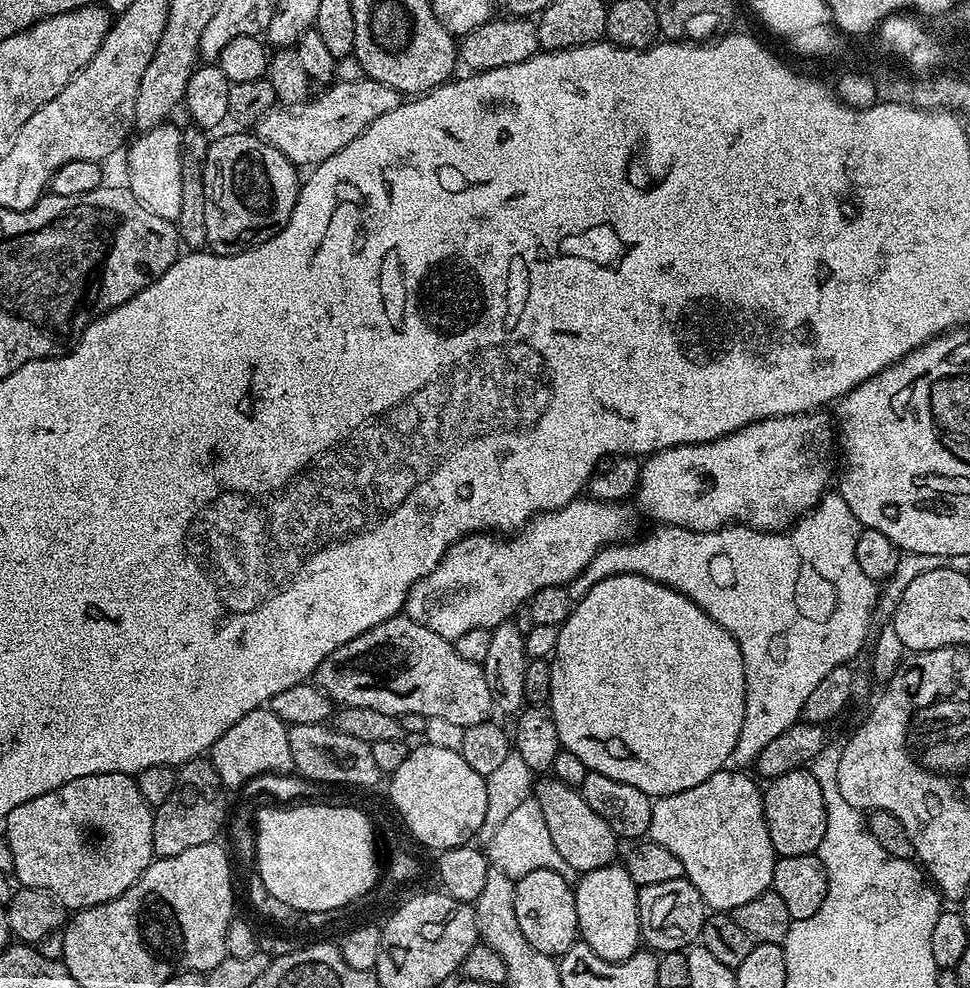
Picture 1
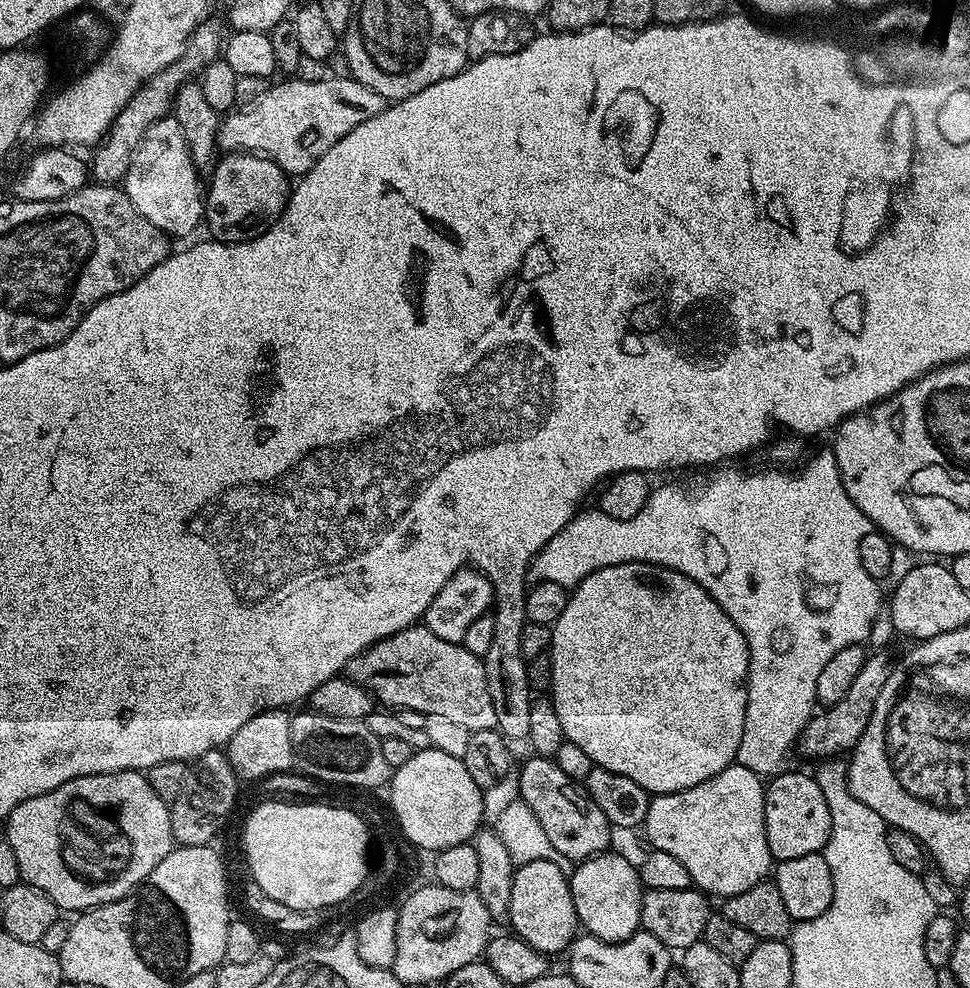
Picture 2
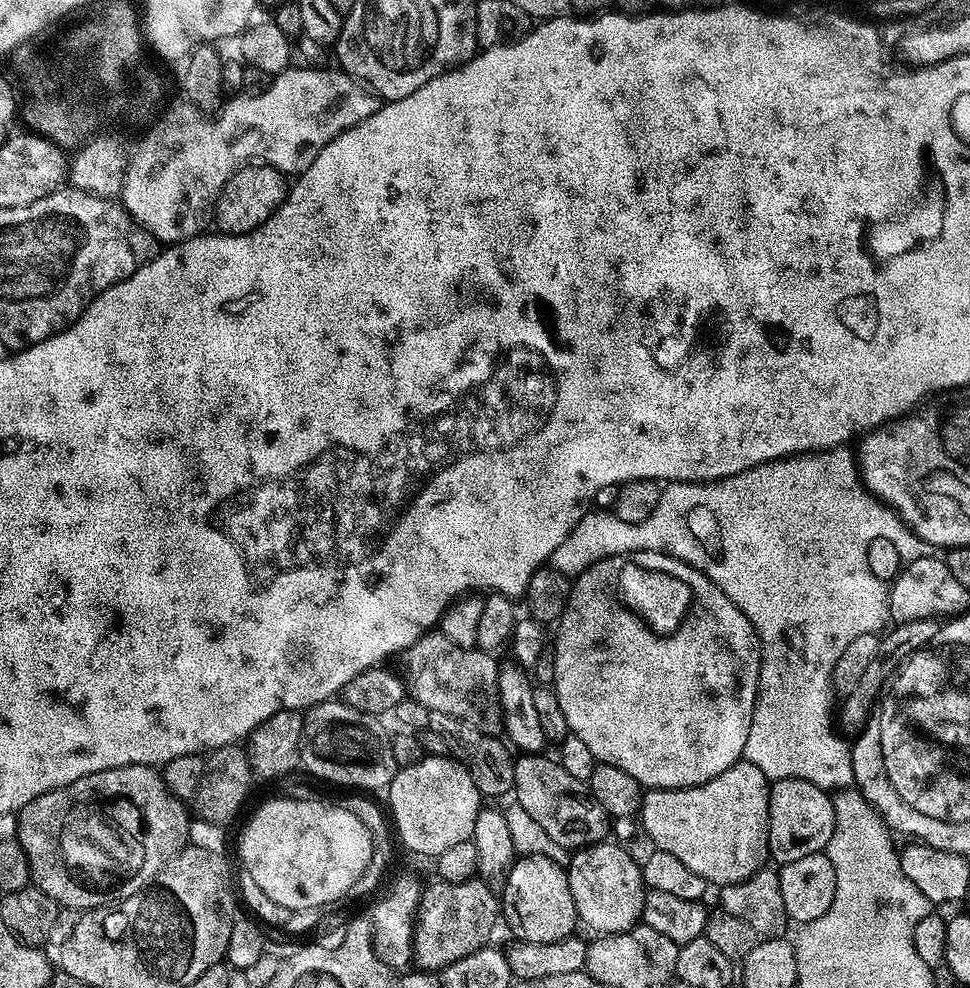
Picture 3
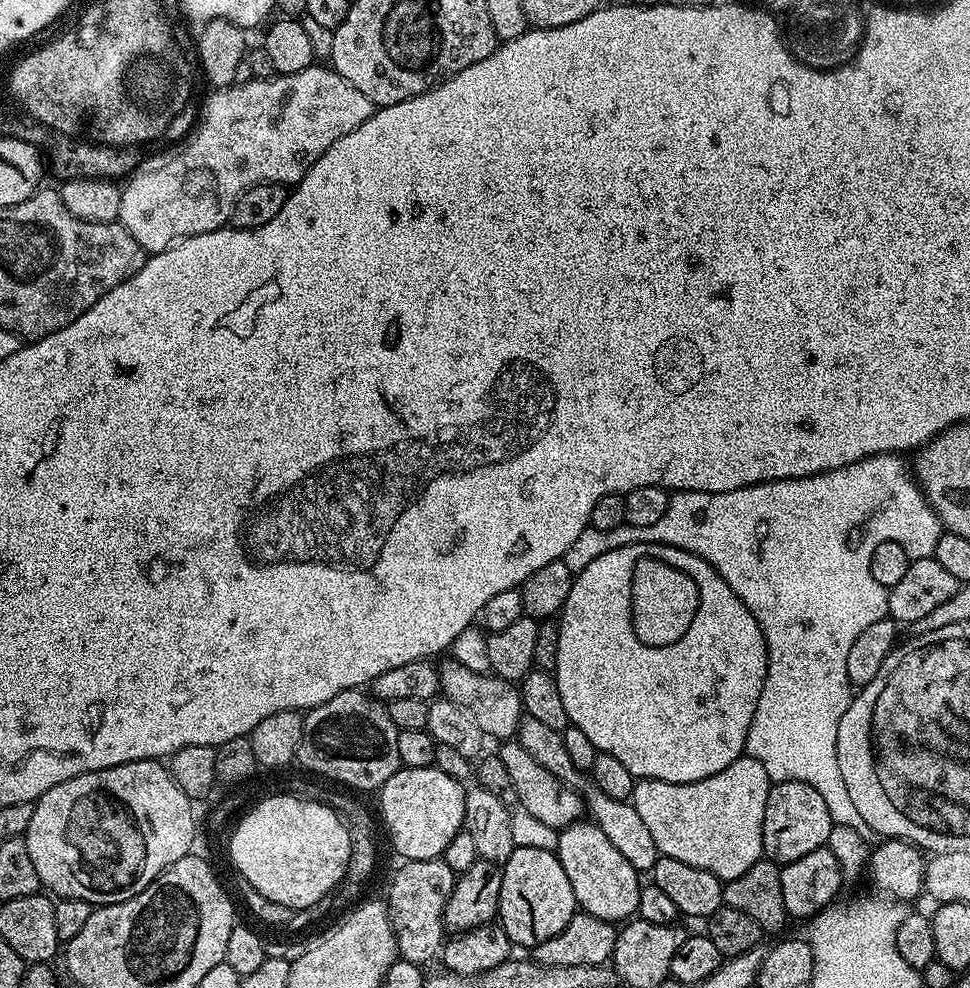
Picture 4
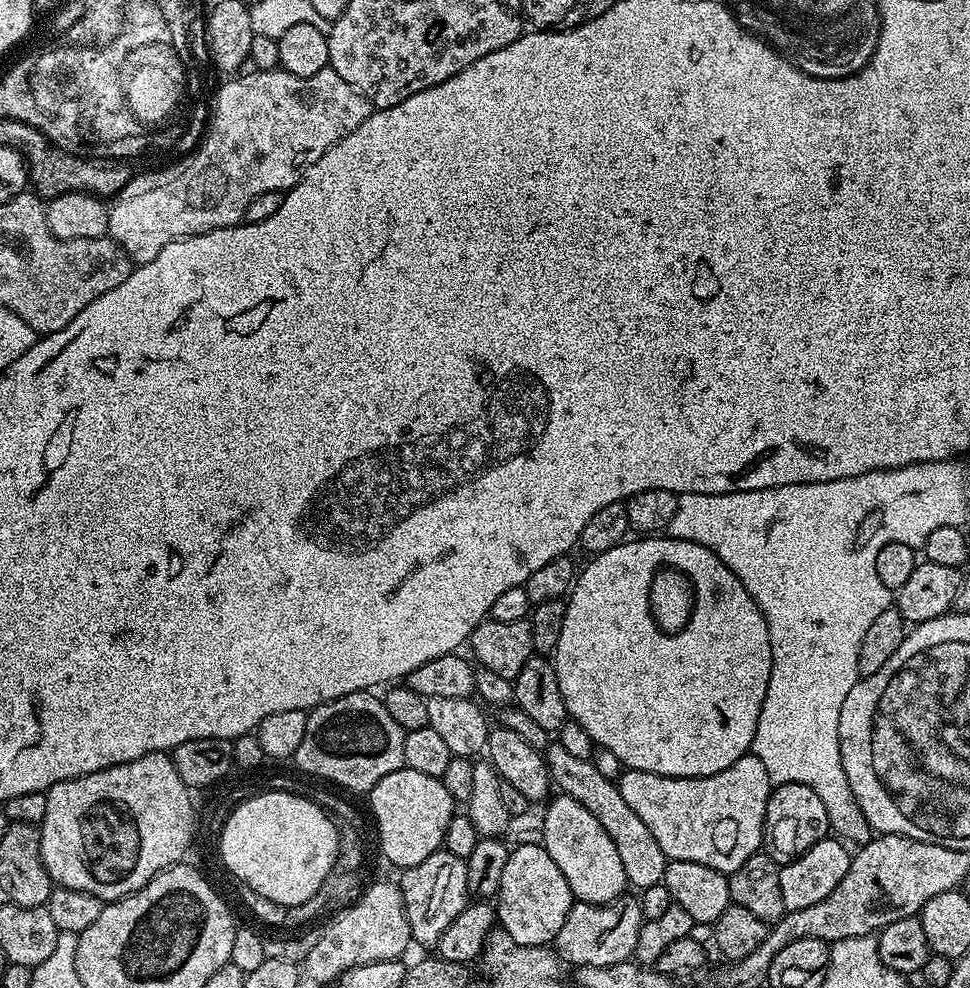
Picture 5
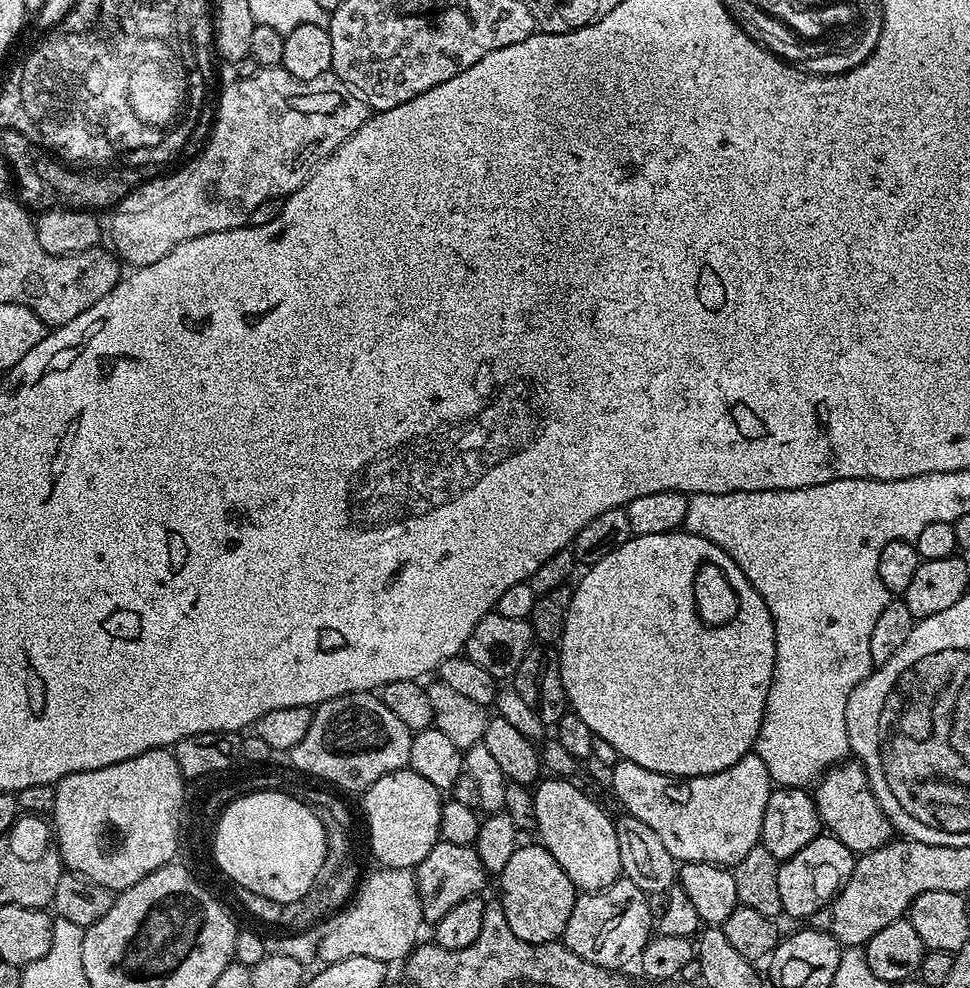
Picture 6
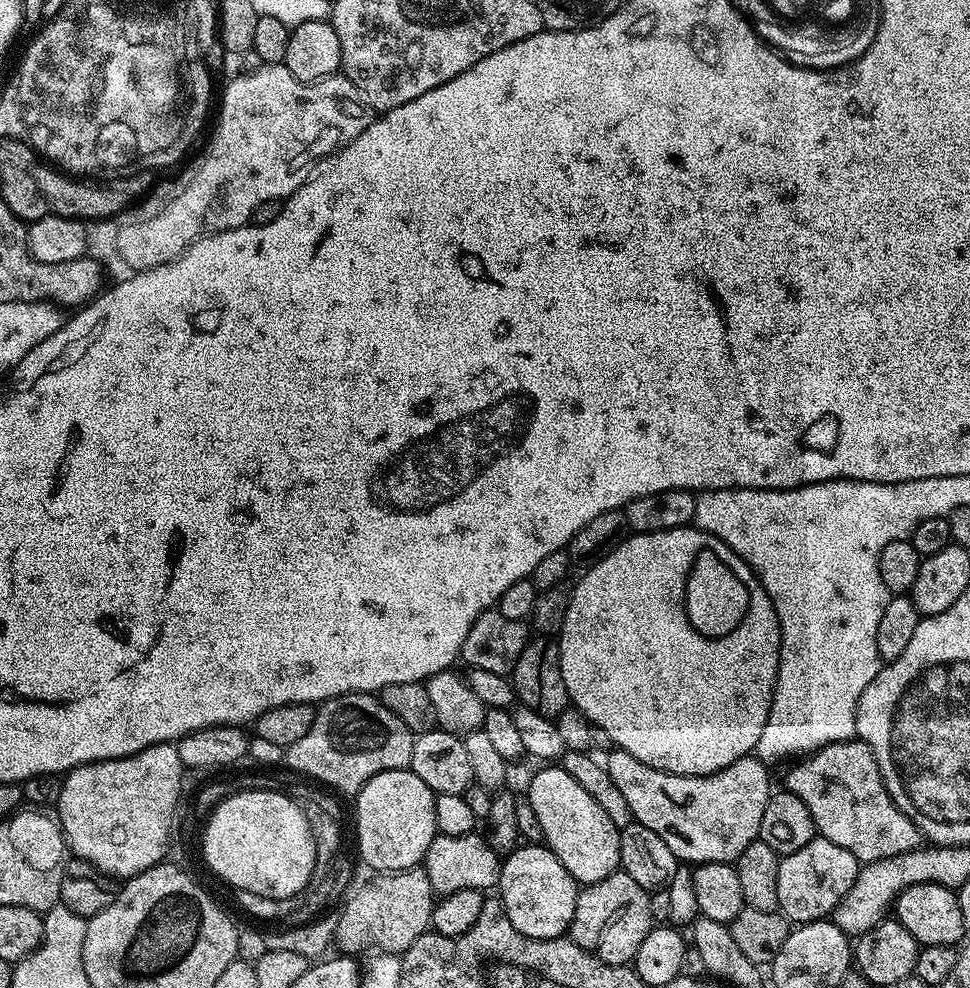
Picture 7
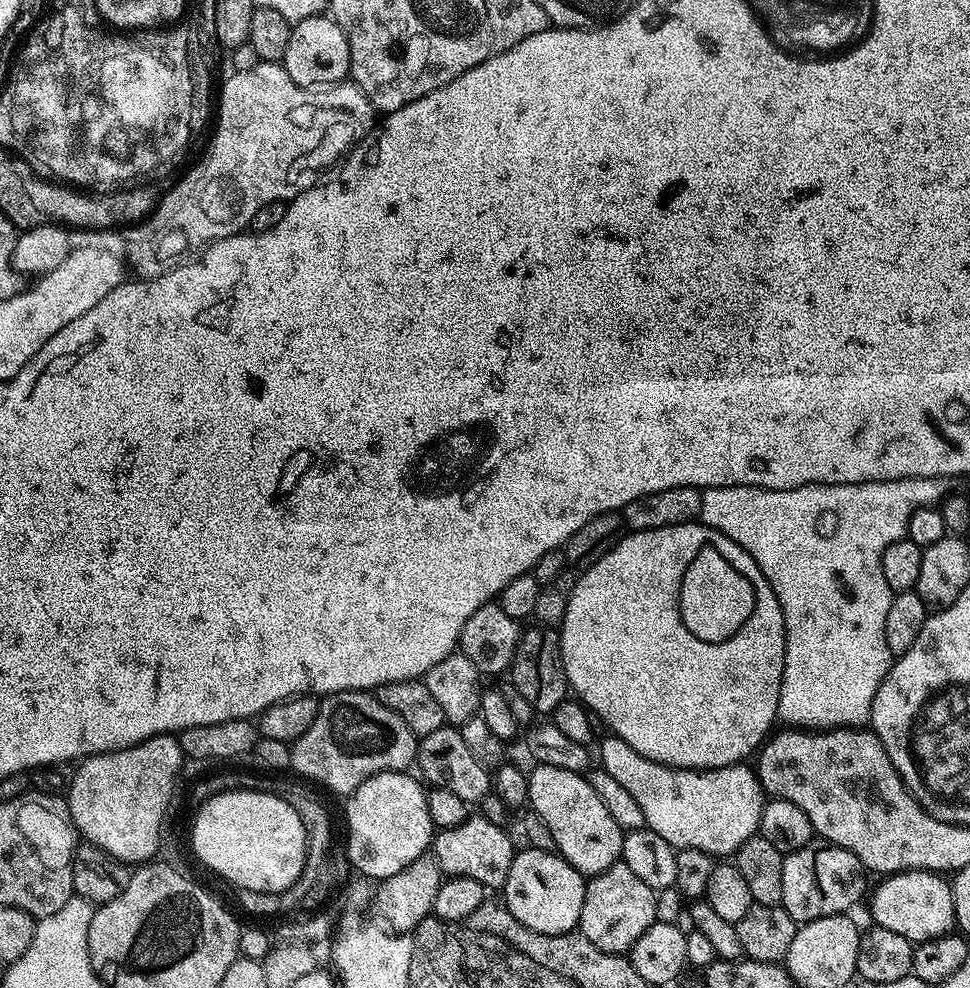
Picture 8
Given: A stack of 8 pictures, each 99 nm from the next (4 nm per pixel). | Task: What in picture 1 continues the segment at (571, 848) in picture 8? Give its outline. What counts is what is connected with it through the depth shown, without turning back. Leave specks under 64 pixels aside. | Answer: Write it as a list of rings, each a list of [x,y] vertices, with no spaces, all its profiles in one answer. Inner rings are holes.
[[[613,862],[602,866],[598,870],[590,870],[583,873],[575,881],[574,891],[576,893],[576,909],[578,910],[578,926],[580,927],[578,936],[598,958],[606,958],[606,962],[622,962],[630,958],[638,951],[642,944],[640,934],[640,923],[638,922],[638,889],[636,883],[630,878],[627,867]]]

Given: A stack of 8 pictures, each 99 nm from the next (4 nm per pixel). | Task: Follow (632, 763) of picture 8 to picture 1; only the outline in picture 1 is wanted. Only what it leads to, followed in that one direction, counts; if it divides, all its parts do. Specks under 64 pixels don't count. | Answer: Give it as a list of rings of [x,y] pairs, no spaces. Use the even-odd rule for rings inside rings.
[[[728,771],[716,772],[706,778],[706,782],[690,786],[690,790],[659,797],[652,806],[648,836],[651,843],[666,846],[666,850],[682,862],[685,877],[696,887],[698,894],[702,894],[709,909],[730,914],[738,906],[771,889],[778,857],[766,826],[761,785],[751,775],[748,777],[747,771]]]

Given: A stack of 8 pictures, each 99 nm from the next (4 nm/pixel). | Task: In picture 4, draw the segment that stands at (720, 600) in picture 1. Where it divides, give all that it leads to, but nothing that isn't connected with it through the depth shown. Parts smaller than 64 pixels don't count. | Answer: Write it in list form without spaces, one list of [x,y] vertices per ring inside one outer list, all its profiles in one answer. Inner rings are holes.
[[[880,452],[877,456],[867,456],[845,468],[819,472],[817,476],[803,476],[793,480],[766,480],[763,484],[751,484],[729,492],[678,492],[669,495],[666,514],[662,514],[661,520],[654,522],[654,526],[635,528],[624,523],[621,528],[614,530],[598,530],[589,526],[582,530],[582,534],[578,534],[578,538],[574,538],[570,550],[566,550],[566,554],[562,558],[566,562],[566,566],[570,566],[570,570],[575,574],[586,570],[586,566],[590,566],[590,562],[594,562],[594,558],[598,558],[598,554],[606,554],[615,548],[621,548],[627,544],[665,544],[674,546],[678,550],[686,550],[690,554],[701,556],[703,560],[710,562],[710,566],[714,566],[714,570],[718,570],[718,574],[726,582],[726,586],[730,586],[730,590],[734,590],[734,594],[738,594],[738,598],[742,598],[746,610],[750,610],[750,614],[754,614],[764,635],[768,651],[766,678],[762,686],[762,694],[758,698],[758,706],[754,710],[754,718],[750,722],[748,737],[744,743],[745,753],[754,757],[758,762],[762,762],[762,766],[766,766],[766,774],[772,784],[806,782],[810,786],[814,786],[814,790],[818,790],[818,794],[822,794],[822,798],[826,798],[826,810],[830,810],[833,825],[859,832],[865,842],[871,841],[874,833],[871,828],[866,826],[862,814],[858,814],[854,802],[850,802],[850,790],[846,790],[844,768],[838,758],[836,743],[838,734],[842,731],[840,719],[848,712],[850,685],[846,674],[846,658],[850,655],[850,646],[854,646],[858,634],[862,634],[862,630],[866,630],[866,626],[874,626],[874,622],[888,616],[888,589],[883,588],[874,579],[874,574],[870,574],[870,558],[874,554],[874,546],[878,546],[882,542],[898,542],[905,546],[913,546],[912,544],[935,546],[938,538],[942,535],[942,525],[936,512],[925,500],[924,492],[916,483],[916,477],[909,461],[907,464],[904,460],[907,459],[903,455]]]

